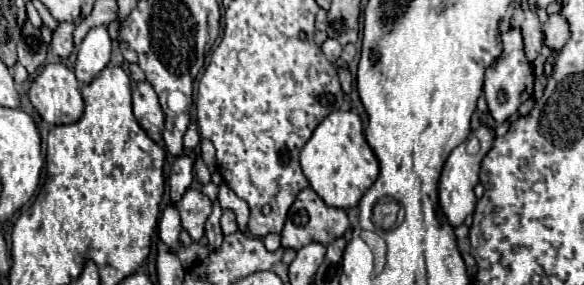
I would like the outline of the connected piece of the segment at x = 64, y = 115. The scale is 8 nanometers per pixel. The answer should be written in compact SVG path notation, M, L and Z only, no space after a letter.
M47 64L33 78L29 100L49 126L73 124L83 116L81 84L63 64Z

